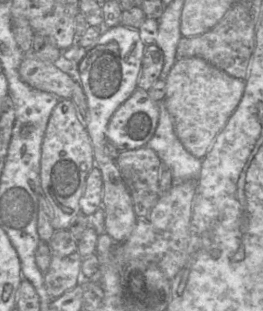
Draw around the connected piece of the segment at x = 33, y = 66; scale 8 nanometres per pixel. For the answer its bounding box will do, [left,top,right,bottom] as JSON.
[19,52,73,99]

